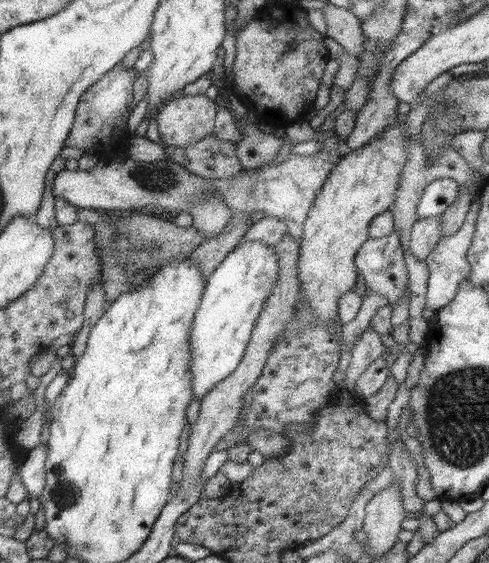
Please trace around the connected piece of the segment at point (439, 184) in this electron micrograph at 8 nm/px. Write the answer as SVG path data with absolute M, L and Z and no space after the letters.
M437 178L425 185L423 193L417 199L415 207L415 216L419 218L435 218L457 198L459 184L451 178Z

